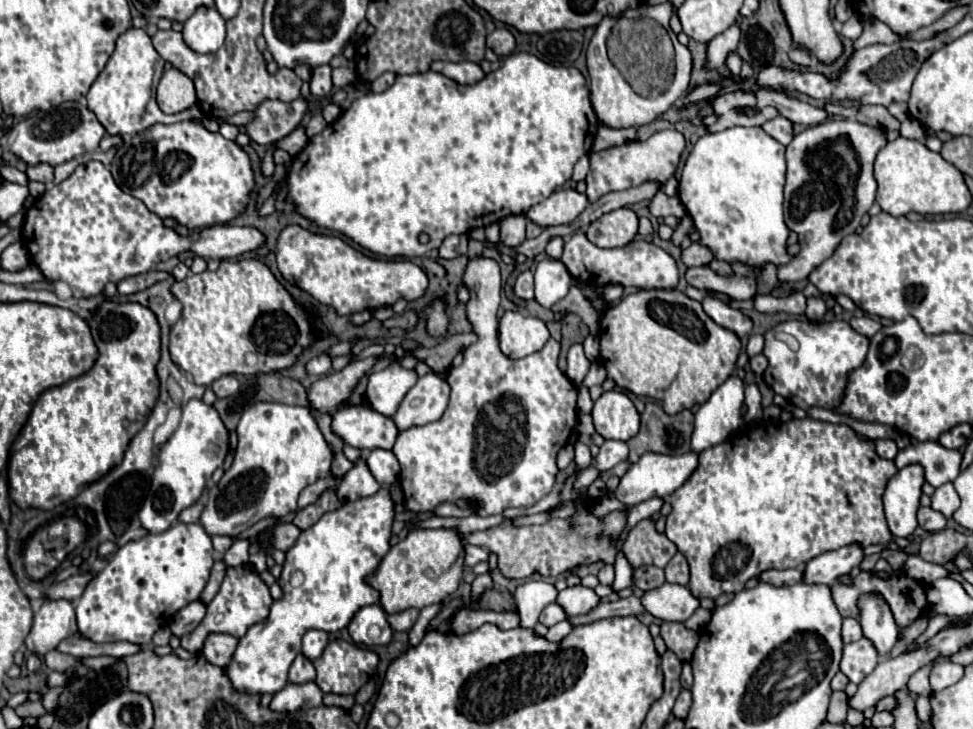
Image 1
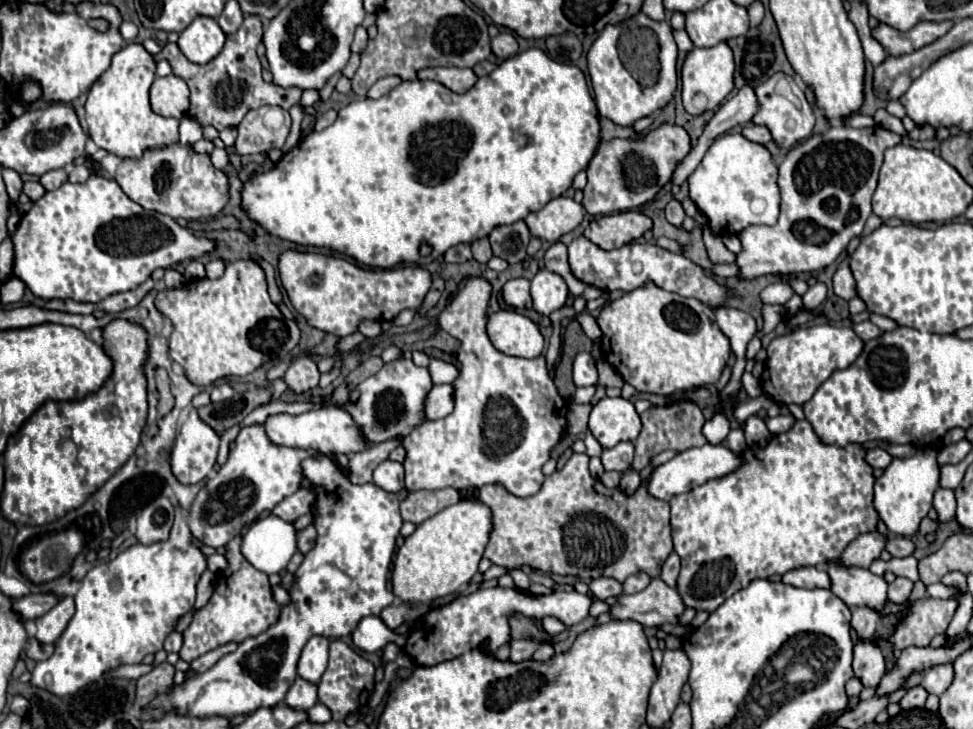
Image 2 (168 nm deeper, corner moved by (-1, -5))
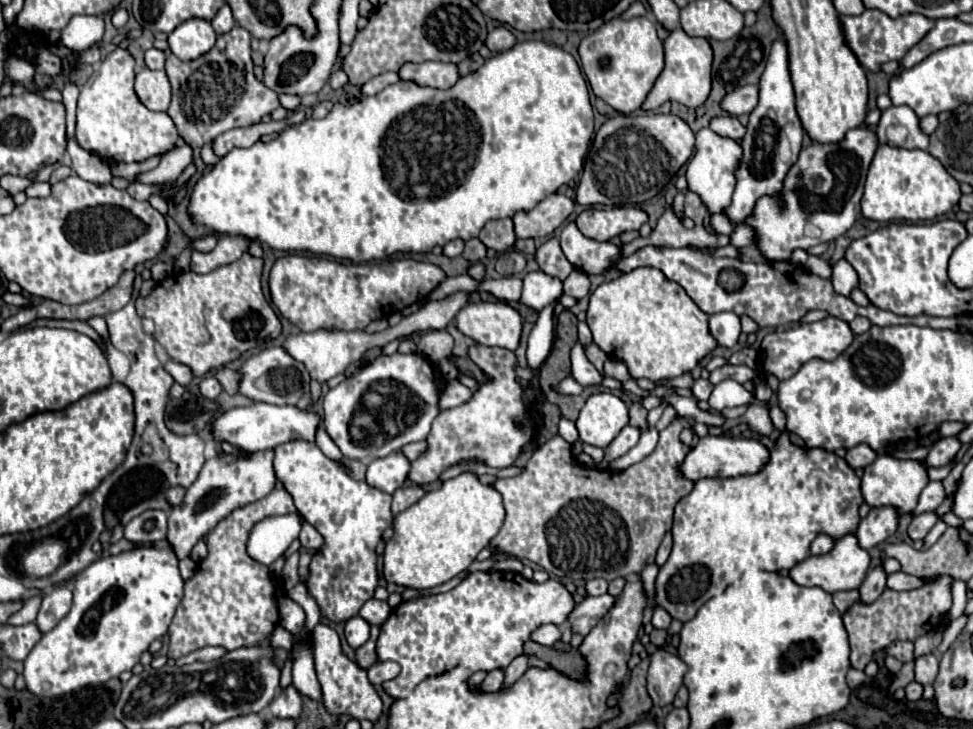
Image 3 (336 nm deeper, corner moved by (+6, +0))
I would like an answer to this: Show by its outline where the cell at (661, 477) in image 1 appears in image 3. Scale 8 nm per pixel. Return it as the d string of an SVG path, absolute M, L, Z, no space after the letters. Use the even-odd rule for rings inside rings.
M705 436L701 438L685 456L685 460L679 466L679 474L691 482L697 482L701 478L733 478L741 474L755 474L761 470L761 466L769 460L769 450L759 444L757 440L749 438L717 438L717 436Z

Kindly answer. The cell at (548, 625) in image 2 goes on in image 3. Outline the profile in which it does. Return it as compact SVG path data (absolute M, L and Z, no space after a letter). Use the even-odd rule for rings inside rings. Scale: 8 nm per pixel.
M543 624L539 626L533 634L531 634L531 640L543 644L543 646L553 646L555 642L561 640L561 632L555 624Z

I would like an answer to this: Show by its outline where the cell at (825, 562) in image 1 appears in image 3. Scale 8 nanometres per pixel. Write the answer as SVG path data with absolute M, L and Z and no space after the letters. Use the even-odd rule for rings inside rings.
M871 508L871 512L859 522L855 530L859 546L865 550L877 548L895 532L897 520L899 514L893 508Z

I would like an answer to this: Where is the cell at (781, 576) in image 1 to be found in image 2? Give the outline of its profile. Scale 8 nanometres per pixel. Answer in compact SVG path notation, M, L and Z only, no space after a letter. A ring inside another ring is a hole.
M800 567L792 569L782 577L784 583L802 589L830 589L830 575L822 567Z

